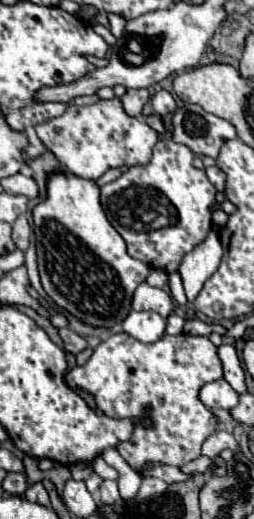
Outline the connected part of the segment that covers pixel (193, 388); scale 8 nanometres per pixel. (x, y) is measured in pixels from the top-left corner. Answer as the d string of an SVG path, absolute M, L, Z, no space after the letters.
M125 332L111 334L105 342L101 342L95 348L93 356L87 360L85 366L75 366L65 376L65 380L71 388L89 392L95 398L97 408L103 410L111 418L141 416L143 408L151 406L151 418L153 418L155 426L153 428L137 426L131 440L117 446L119 454L125 458L125 462L133 470L141 470L145 462L185 466L187 462L197 460L201 456L201 444L207 440L207 436L211 436L215 432L217 416L209 408L205 408L205 404L199 400L199 390L203 384L219 380L219 378L223 378L221 360L217 356L217 348L205 336L189 336L189 334L169 336L169 334L165 334L161 340L157 340L153 344L143 344Z

